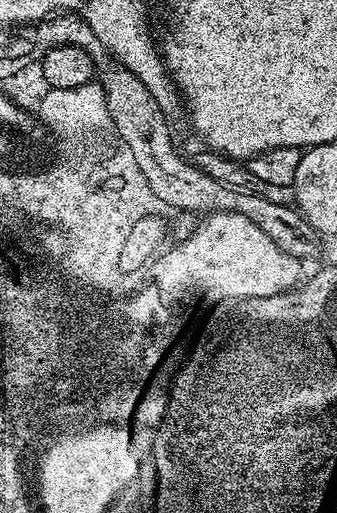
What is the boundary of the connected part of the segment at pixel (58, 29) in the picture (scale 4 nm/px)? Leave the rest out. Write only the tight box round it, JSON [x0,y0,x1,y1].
[30,18,201,206]

